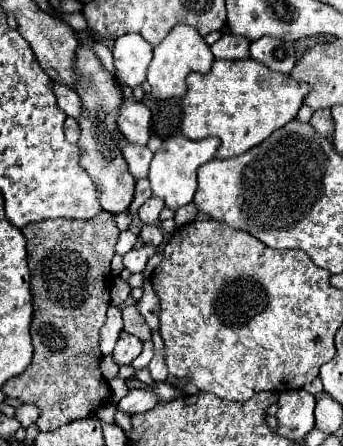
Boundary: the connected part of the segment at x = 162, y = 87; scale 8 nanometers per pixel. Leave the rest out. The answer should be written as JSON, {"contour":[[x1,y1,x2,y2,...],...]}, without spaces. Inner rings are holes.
{"contour":[[176,25,168,33,168,37,154,47,154,59,148,69,148,83,152,87,152,95,156,99,182,97,186,93,186,77,190,73,208,73,212,63,214,55,206,41,190,25]]}

